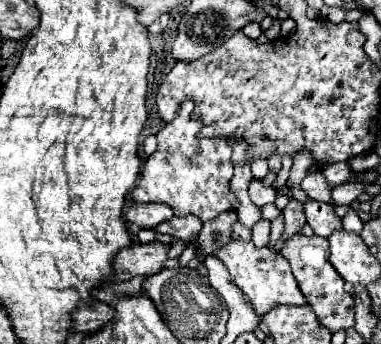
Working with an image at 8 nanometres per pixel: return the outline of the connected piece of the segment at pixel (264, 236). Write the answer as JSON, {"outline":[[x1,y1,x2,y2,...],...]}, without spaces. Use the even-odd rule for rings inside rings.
{"outline":[[258,220,252,226,252,244,262,248,262,246,268,246,268,242,270,242,270,222,268,220]]}

